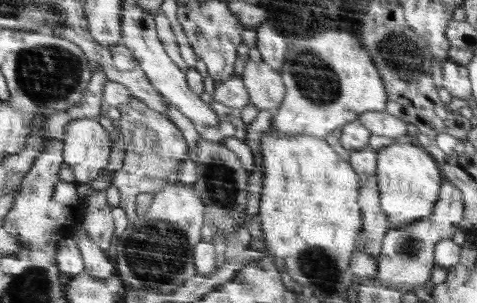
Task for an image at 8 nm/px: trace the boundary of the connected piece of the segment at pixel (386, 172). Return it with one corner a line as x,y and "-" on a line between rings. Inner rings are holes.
407,141
391,144
377,151
376,174
380,191
380,208
387,214
391,228
402,228
421,218
429,217
437,202
441,185
441,173
434,156
416,142

